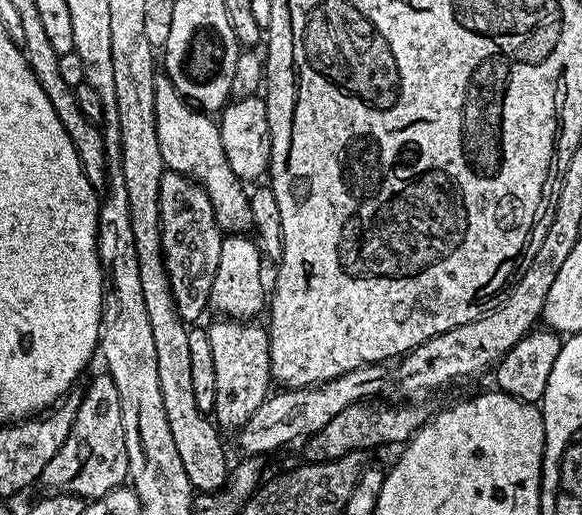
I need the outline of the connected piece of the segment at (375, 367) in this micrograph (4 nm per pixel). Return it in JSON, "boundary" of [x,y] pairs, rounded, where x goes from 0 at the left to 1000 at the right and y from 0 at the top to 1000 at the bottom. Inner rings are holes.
{"boundary":[[[627,707],[622,715],[605,718],[598,726],[584,726],[574,738],[555,746],[543,746],[538,753],[498,753],[478,757],[457,771],[457,779],[426,812],[418,831],[407,833],[409,862],[418,870],[418,880],[436,889],[455,887],[455,878],[471,878],[490,862],[503,858],[510,847],[531,850],[564,827],[584,796],[591,796],[601,784],[627,779],[662,734],[662,713],[656,707]],[[478,761],[478,763],[476,763]]]}

